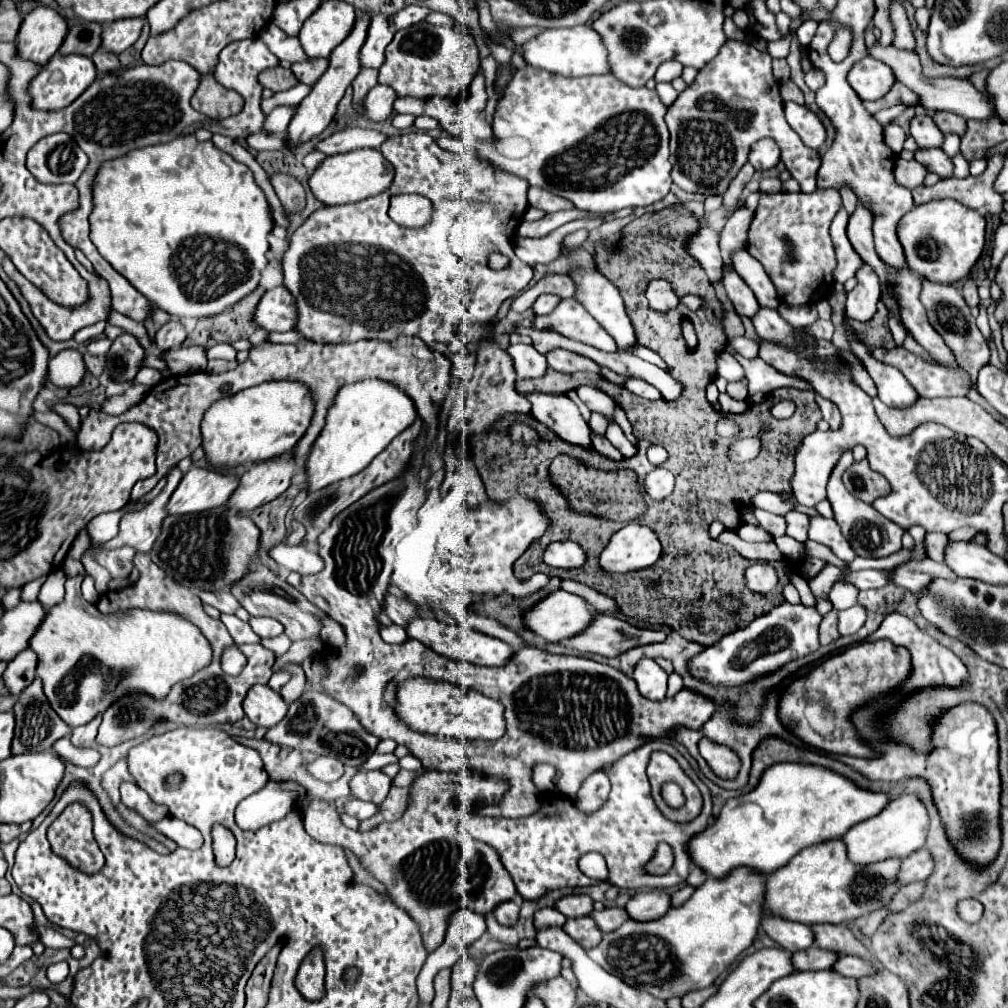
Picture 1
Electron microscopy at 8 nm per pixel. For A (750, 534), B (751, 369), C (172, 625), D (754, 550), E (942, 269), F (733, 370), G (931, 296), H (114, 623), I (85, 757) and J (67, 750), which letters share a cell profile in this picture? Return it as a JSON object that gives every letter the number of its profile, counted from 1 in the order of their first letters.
{"A":1,"B":2,"C":3,"D":4,"E":5,"F":6,"G":7,"H":3,"I":8,"J":8}

